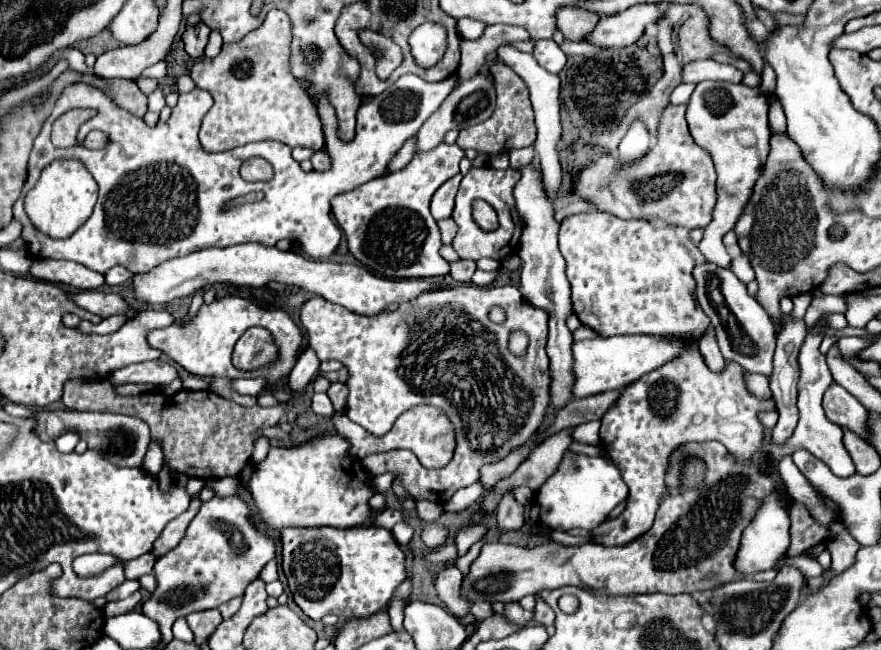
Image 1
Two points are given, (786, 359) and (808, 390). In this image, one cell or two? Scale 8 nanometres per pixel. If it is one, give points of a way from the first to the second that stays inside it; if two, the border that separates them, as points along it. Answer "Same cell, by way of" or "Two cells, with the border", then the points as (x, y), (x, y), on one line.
Two cells, with the border (786, 440), (793, 434), (800, 419), (797, 407), (800, 379), (798, 358), (800, 348), (803, 346), (804, 340), (809, 333)

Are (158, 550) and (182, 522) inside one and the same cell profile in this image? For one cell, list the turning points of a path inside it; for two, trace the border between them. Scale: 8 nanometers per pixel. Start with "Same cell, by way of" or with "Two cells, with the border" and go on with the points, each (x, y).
Same cell, by way of (165, 546)

